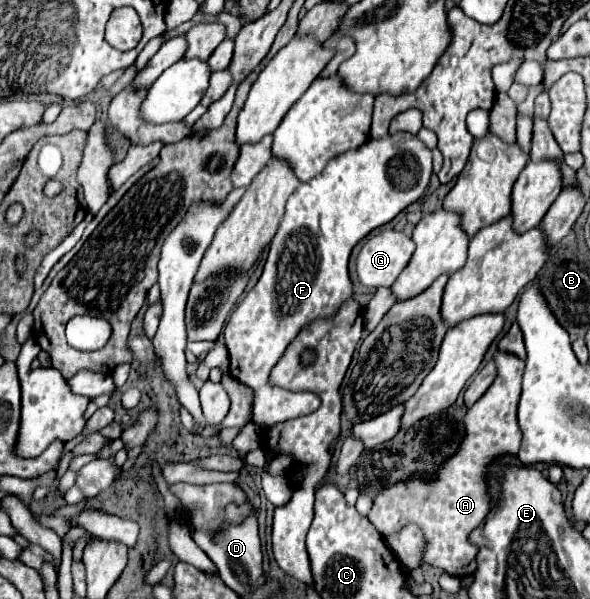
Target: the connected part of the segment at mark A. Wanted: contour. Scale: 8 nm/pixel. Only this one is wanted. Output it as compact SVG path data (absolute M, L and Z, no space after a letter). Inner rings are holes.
M498 349L494 355L494 363L498 375L492 387L472 405L472 409L468 409L468 415L464 417L466 437L458 453L444 463L434 479L416 475L406 483L384 489L374 499L374 507L368 515L372 525L382 535L394 535L396 531L400 531L400 527L416 523L422 529L426 541L422 563L440 567L456 577L472 575L476 571L476 567L472 567L476 563L476 547L468 541L468 535L482 523L482 519L490 511L490 497L486 493L484 481L486 465L500 455L516 455L522 439L516 419L516 407L520 401L524 359Z

